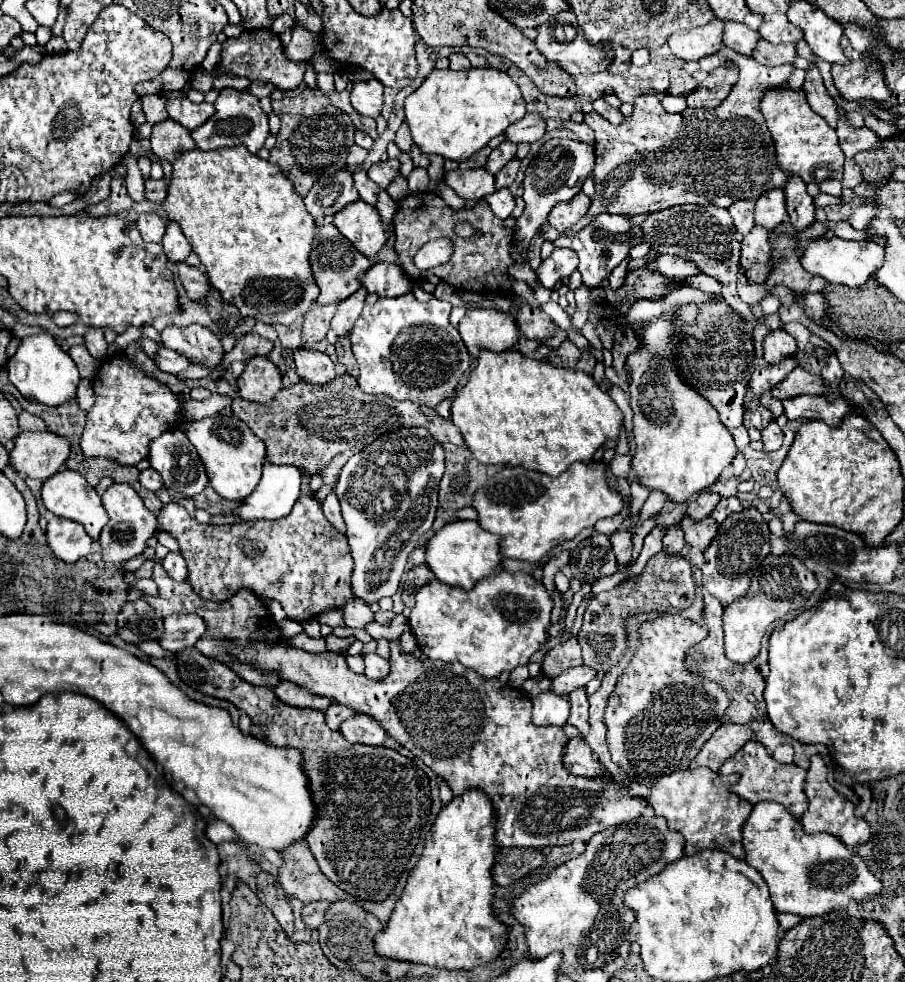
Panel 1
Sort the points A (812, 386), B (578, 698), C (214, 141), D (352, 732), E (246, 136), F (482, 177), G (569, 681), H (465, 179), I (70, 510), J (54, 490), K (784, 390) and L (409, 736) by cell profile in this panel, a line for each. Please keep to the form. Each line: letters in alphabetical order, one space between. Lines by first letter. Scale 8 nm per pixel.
A K
B
C E
D
F H
G
I J
L

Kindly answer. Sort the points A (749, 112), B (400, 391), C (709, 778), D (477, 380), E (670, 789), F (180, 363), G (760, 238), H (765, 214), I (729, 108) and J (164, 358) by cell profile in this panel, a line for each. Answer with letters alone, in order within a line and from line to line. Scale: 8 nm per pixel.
A I
B
C E
D
F J
G
H

